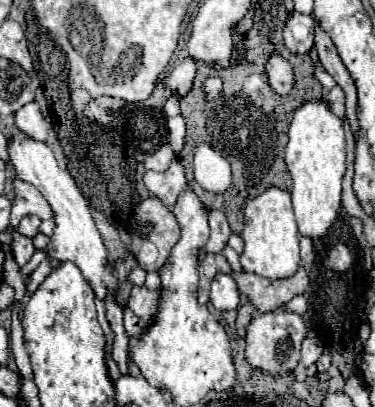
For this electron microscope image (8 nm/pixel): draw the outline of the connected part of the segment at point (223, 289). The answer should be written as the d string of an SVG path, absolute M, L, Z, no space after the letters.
M217 273L211 283L211 303L219 311L231 311L239 307L239 289L229 273Z

